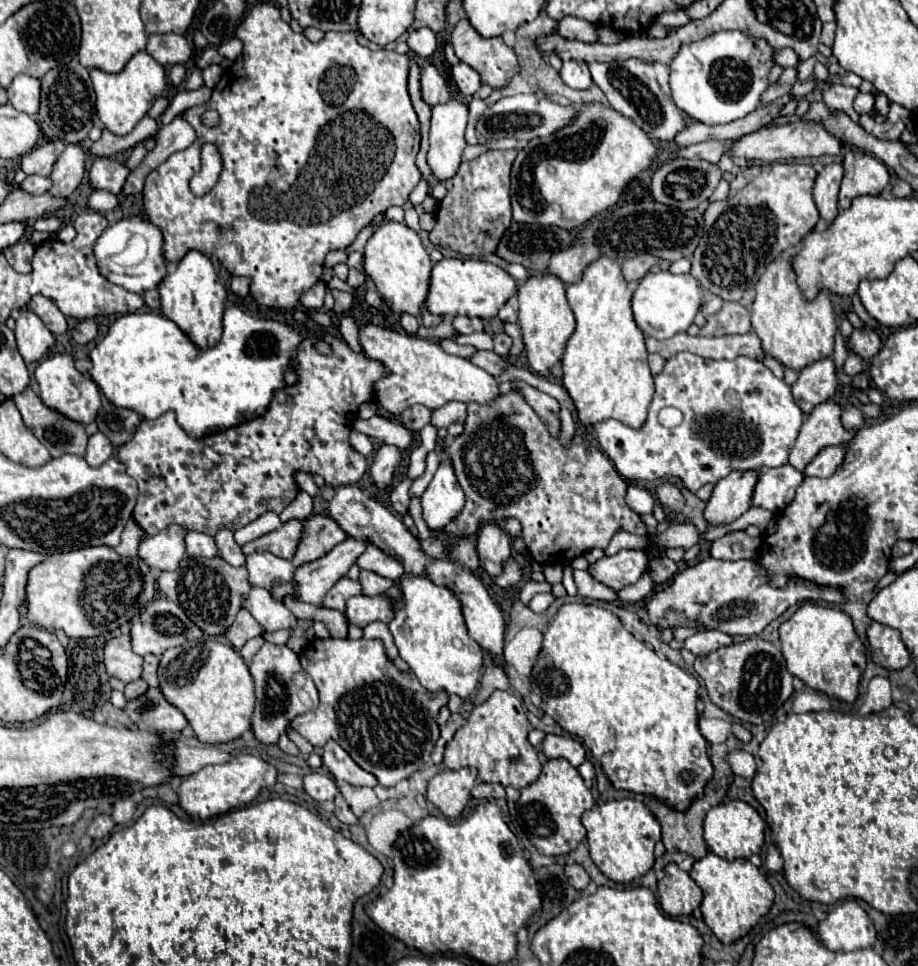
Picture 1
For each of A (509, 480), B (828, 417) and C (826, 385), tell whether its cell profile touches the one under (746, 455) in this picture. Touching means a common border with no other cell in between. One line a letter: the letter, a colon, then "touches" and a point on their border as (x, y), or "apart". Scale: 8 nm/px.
A: touches (610, 460)
B: touches (795, 438)
C: touches (795, 401)

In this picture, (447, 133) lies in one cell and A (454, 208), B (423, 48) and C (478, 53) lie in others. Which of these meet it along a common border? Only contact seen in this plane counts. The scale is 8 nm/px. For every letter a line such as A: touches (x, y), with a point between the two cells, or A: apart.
A: touches (454, 173)
B: apart
C: apart

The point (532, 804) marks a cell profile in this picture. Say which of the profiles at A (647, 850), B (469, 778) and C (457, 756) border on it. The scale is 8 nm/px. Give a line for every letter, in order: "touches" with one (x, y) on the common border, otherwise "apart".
A: touches (581, 820)
B: apart
C: touches (533, 781)

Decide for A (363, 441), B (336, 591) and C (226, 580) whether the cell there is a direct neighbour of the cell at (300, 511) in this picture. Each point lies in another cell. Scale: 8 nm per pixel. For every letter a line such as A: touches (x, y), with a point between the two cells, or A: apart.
A: apart
B: apart
C: apart

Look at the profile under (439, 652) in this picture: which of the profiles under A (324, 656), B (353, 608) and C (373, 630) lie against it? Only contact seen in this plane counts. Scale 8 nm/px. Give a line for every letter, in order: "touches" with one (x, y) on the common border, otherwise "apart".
A: touches (436, 691)
B: touches (400, 591)
C: touches (393, 639)

